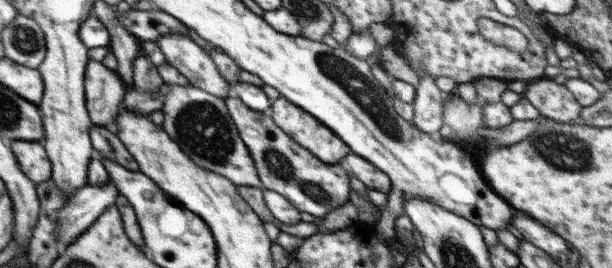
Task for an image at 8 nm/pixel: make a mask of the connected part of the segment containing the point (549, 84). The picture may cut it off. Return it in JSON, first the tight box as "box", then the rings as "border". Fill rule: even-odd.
{"box":[523,78,582,124],"border":[[[551,78],[528,82],[523,96],[539,110],[541,118],[574,124],[581,118],[582,104],[566,86],[556,84]]]}

